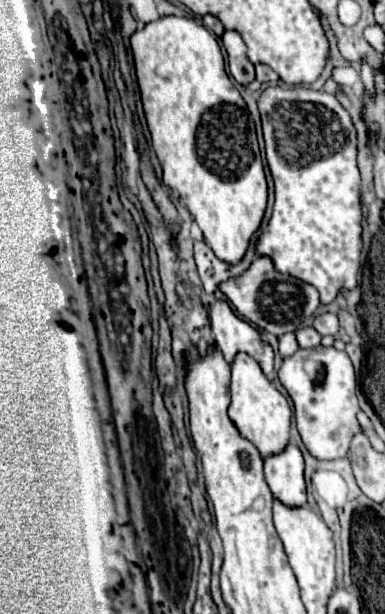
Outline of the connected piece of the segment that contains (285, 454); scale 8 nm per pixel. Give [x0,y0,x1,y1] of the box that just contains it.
[265,442,305,506]

